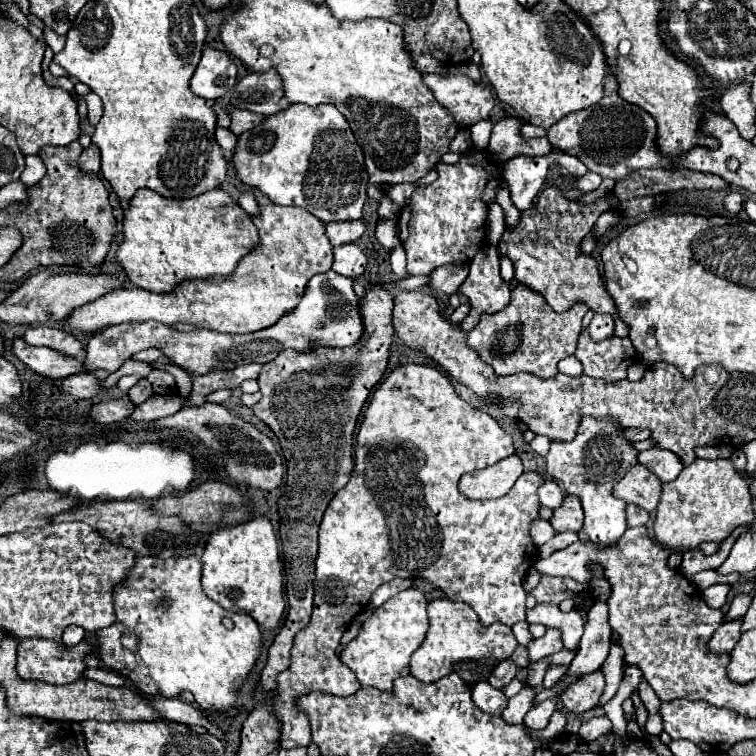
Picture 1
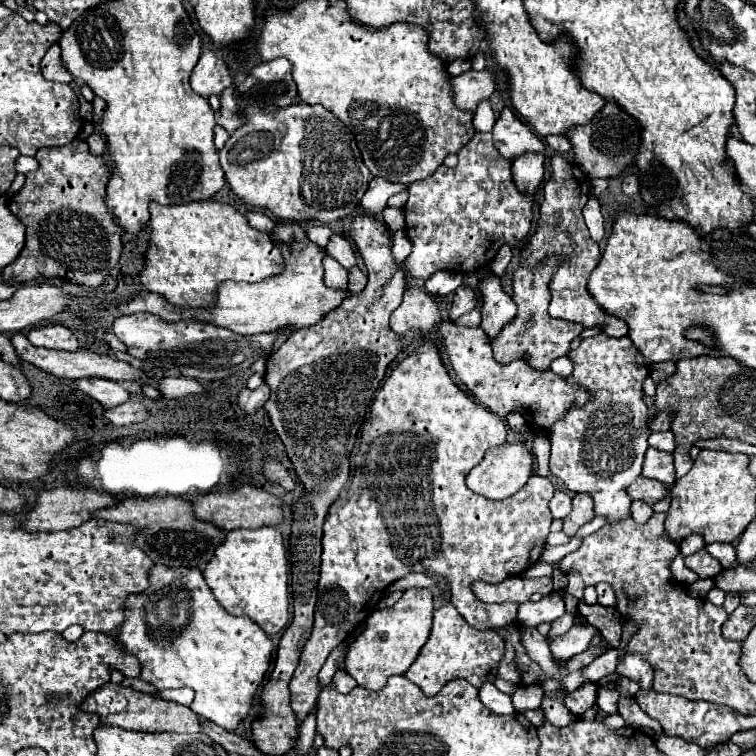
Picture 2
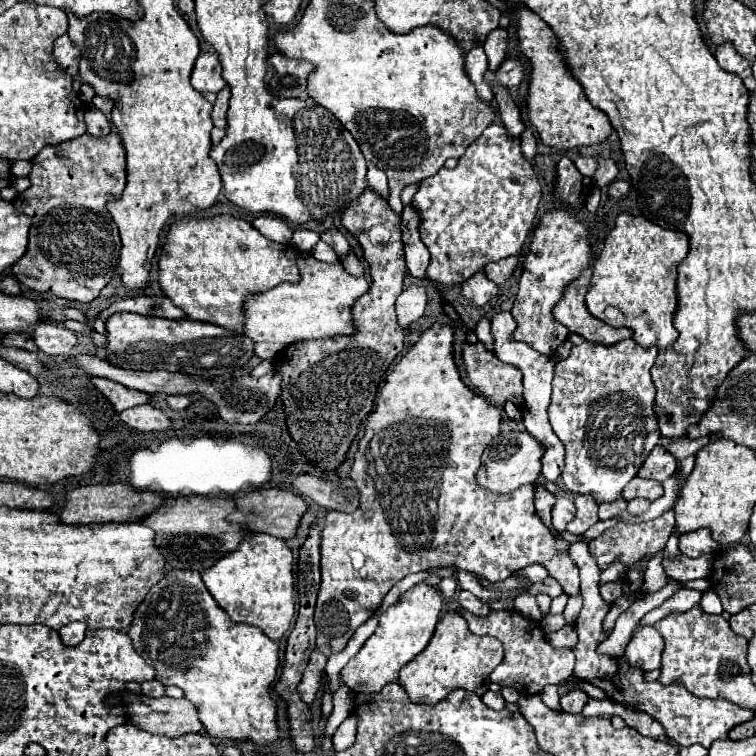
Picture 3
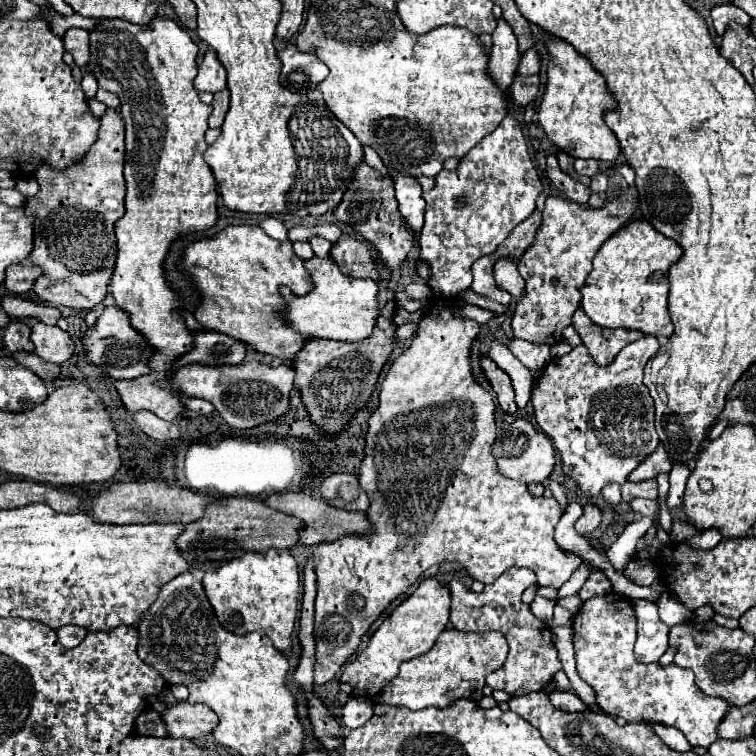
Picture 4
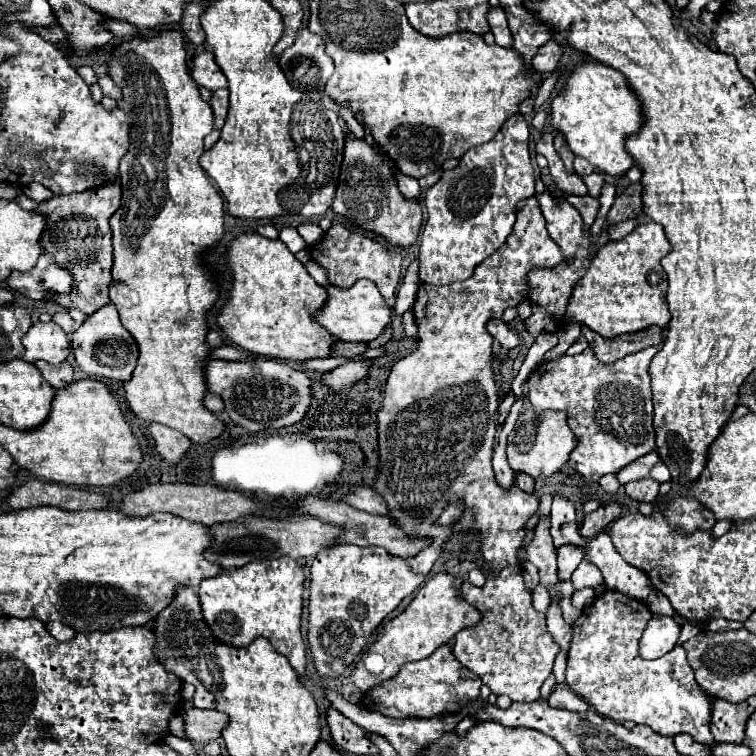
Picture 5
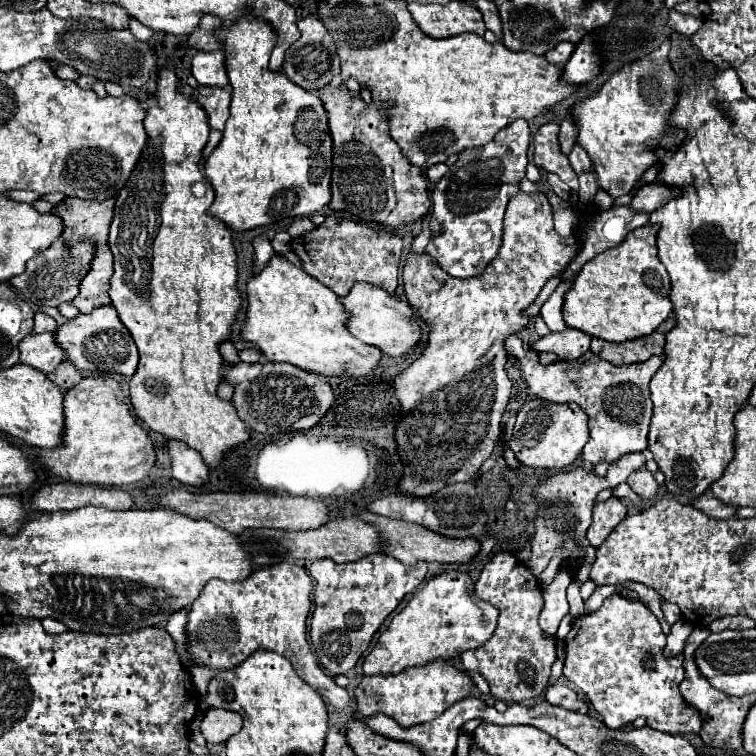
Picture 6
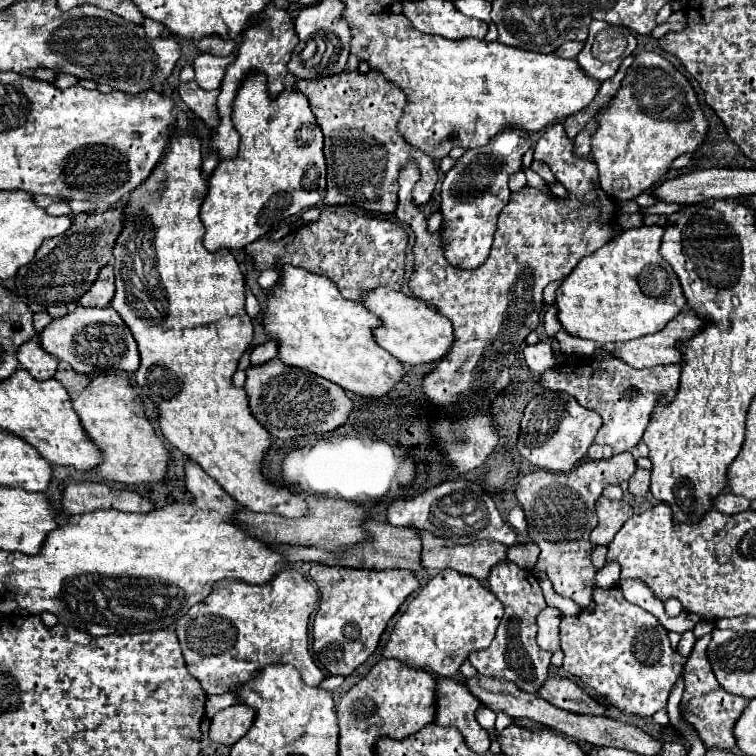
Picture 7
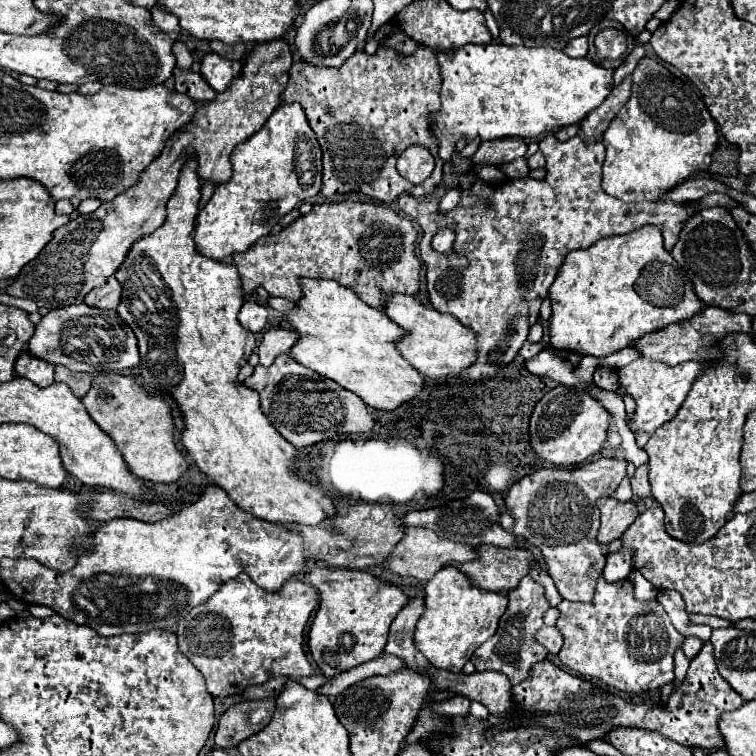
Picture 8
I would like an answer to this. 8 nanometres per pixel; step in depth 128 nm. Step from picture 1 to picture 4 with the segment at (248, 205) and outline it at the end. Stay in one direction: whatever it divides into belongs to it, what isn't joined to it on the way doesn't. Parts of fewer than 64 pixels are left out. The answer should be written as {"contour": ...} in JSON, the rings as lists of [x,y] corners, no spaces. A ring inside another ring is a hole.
{"contour":[[[264,218],[264,220],[260,222],[260,228],[262,228],[270,238],[274,238],[274,240],[280,240],[280,242],[288,240],[288,228],[286,228],[284,222],[278,220],[278,218]]]}

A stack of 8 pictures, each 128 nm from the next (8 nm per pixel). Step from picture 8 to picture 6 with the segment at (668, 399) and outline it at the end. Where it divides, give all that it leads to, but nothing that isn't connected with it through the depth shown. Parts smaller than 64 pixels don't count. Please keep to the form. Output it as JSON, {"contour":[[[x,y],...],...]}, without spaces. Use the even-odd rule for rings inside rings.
{"contour":[[[526,350],[526,354],[518,360],[530,394],[556,404],[574,402],[586,412],[590,440],[580,456],[584,462],[590,462],[592,466],[598,466],[600,462],[614,464],[624,454],[644,452],[648,448],[652,418],[652,400],[648,386],[654,372],[662,364],[660,356],[650,356],[646,362],[612,366],[606,360],[600,360],[594,352],[586,352],[578,360],[558,360],[544,366],[538,362],[538,352]]]}

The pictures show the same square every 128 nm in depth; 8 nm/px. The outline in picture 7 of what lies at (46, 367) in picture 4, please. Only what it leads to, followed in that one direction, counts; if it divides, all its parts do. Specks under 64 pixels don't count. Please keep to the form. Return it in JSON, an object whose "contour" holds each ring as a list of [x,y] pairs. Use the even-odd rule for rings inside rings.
{"contour":[[[64,362],[58,364],[54,378],[68,390],[70,396],[76,396],[78,392],[82,392],[90,382],[90,378],[86,374],[78,374],[76,370],[70,368],[70,364],[64,364]]]}

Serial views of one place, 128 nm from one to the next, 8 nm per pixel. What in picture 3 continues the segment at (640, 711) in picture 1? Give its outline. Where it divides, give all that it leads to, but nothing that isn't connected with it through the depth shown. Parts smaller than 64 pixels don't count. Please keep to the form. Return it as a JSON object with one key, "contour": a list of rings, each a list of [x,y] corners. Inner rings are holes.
{"contour":[[[538,484],[538,486],[536,486],[536,512],[538,512],[538,516],[542,518],[542,522],[554,534],[559,536],[551,522],[551,510],[554,502],[556,502],[556,496],[554,496],[554,494],[550,494],[544,486],[540,486],[540,484]]]}

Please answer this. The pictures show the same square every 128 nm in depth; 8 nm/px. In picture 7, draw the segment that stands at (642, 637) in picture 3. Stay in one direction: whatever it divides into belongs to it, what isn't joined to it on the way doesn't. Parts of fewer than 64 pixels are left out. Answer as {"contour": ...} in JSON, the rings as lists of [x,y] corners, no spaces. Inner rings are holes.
{"contour":[[[692,630],[682,632],[682,638],[680,638],[680,642],[678,642],[676,652],[678,652],[678,654],[682,654],[682,656],[688,656],[688,654],[690,654],[690,650],[692,650],[692,646],[694,646],[694,642],[696,642],[696,636],[694,636],[694,632],[692,632]]]}

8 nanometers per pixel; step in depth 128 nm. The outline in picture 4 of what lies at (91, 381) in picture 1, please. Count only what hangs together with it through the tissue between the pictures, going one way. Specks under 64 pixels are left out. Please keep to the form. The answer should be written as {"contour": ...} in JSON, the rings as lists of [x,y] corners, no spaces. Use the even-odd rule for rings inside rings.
{"contour":[[[156,16],[150,24],[136,26],[126,20],[104,18],[98,20],[96,30],[90,30],[88,34],[90,34],[90,60],[86,64],[86,70],[94,74],[100,88],[118,94],[120,116],[126,124],[126,166],[124,166],[124,178],[128,186],[126,214],[116,222],[118,258],[116,258],[110,292],[116,300],[116,306],[120,306],[130,314],[132,326],[140,330],[156,348],[156,356],[152,358],[152,374],[134,380],[114,380],[114,386],[128,412],[150,410],[162,420],[172,422],[178,416],[182,416],[184,410],[180,404],[180,394],[172,390],[156,388],[154,382],[164,378],[172,370],[172,360],[176,360],[180,354],[184,354],[190,348],[192,336],[190,330],[184,326],[182,318],[178,316],[182,304],[178,302],[178,296],[170,292],[170,288],[166,286],[162,262],[166,258],[170,242],[178,238],[178,234],[188,230],[206,230],[218,218],[216,180],[212,168],[202,158],[204,150],[208,148],[204,140],[204,132],[208,130],[206,120],[212,108],[200,102],[198,92],[192,86],[192,80],[196,76],[198,46],[192,42],[188,32],[176,20]]]}

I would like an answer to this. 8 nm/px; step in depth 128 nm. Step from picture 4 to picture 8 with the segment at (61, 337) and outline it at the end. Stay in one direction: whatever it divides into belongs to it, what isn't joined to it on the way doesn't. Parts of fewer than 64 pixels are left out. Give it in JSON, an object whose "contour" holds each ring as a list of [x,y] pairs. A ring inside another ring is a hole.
{"contour":[[[20,352],[18,360],[16,360],[16,374],[24,376],[28,380],[32,380],[36,386],[48,386],[54,382],[54,366],[32,356],[30,352]]]}

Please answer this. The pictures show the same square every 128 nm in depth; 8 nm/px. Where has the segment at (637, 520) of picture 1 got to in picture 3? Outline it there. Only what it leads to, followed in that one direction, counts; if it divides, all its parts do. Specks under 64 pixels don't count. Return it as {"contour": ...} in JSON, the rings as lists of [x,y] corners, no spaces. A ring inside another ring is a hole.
{"contour":[[[634,498],[634,500],[630,500],[628,502],[628,512],[632,514],[632,516],[640,516],[640,514],[644,514],[646,510],[648,510],[648,500],[644,500],[644,498]]]}

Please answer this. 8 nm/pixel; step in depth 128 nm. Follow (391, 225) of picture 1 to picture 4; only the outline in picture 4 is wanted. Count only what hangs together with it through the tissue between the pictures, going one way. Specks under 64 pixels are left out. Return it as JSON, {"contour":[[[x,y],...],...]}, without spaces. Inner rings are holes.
{"contour":[[[364,146],[364,162],[366,162],[370,168],[374,168],[376,172],[380,172],[382,176],[388,176],[388,168],[382,164],[382,160],[376,156],[376,152],[374,152],[372,148],[368,148],[368,146]]]}

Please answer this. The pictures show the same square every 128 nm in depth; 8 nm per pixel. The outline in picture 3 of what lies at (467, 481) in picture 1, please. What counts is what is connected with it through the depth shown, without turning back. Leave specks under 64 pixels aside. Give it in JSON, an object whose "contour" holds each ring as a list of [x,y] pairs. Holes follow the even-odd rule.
{"contour":[[[506,432],[500,434],[496,440],[492,440],[484,454],[482,454],[482,466],[476,472],[476,482],[496,494],[508,494],[514,492],[516,488],[524,486],[524,484],[532,484],[536,482],[536,478],[540,476],[542,464],[540,464],[540,456],[544,454],[544,450],[540,448],[538,440],[532,438],[528,432]]]}

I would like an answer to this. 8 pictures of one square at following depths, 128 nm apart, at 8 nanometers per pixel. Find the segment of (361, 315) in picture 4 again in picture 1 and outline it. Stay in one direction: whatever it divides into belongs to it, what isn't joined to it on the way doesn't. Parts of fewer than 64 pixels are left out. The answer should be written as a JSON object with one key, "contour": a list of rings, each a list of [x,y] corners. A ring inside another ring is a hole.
{"contour":[[[252,188],[258,214],[250,216],[258,228],[258,244],[240,260],[238,268],[228,276],[210,276],[196,280],[182,280],[176,290],[156,294],[140,288],[120,288],[94,302],[74,308],[64,320],[64,330],[72,332],[98,332],[108,326],[126,322],[156,320],[166,326],[192,324],[226,334],[248,334],[276,324],[276,320],[296,308],[308,280],[318,272],[332,268],[332,246],[326,236],[326,224],[312,216],[306,208],[278,206],[258,188]]]}

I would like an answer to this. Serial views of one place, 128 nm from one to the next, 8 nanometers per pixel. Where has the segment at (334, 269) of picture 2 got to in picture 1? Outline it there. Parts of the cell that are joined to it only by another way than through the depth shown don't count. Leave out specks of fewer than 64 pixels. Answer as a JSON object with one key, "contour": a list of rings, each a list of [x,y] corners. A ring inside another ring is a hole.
{"contour":[[[330,270],[324,274],[312,276],[300,304],[294,310],[286,312],[274,326],[268,326],[260,332],[252,332],[244,336],[218,334],[212,330],[178,332],[160,322],[136,322],[136,324],[118,324],[118,326],[106,328],[96,336],[92,336],[92,340],[88,342],[86,358],[84,358],[84,366],[92,374],[96,370],[104,370],[112,374],[126,360],[130,360],[136,352],[146,350],[150,346],[160,348],[164,356],[176,366],[186,368],[194,374],[204,374],[216,368],[228,370],[238,364],[250,364],[250,362],[266,364],[266,362],[272,362],[282,350],[288,350],[288,348],[296,352],[308,352],[316,346],[348,348],[362,340],[364,324],[360,316],[360,300],[354,292],[354,280]]]}

